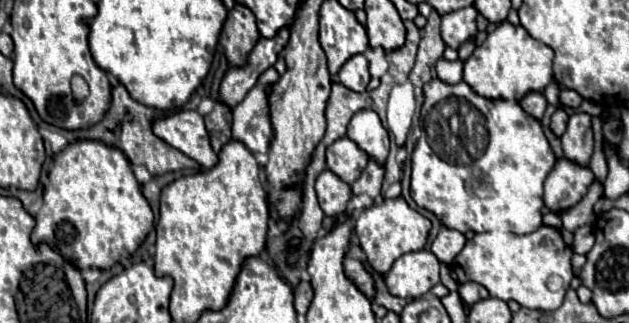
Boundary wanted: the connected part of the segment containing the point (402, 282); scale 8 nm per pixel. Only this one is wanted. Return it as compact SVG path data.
M422 249L416 253L406 253L394 261L392 269L386 273L384 281L392 295L404 299L416 299L426 295L434 285L438 285L440 263L438 259Z

